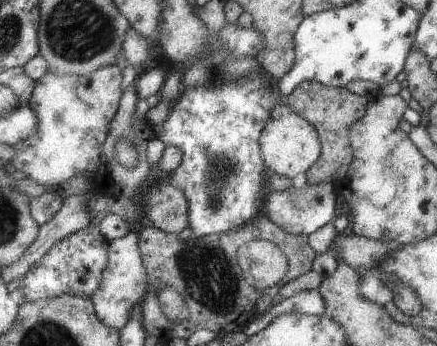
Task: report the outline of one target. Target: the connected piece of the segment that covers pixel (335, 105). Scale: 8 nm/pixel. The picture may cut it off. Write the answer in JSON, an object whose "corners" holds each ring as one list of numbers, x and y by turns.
{"corners":[[305,81,297,85,296,89,285,97,284,100,289,109,315,127,319,135,319,159,308,172,303,174,309,183,325,181,325,183,336,185,348,176,348,169,352,164,352,147,348,139,348,129,364,117,371,99,373,99,371,93,363,96,354,95,344,87,333,88,313,81]]}

